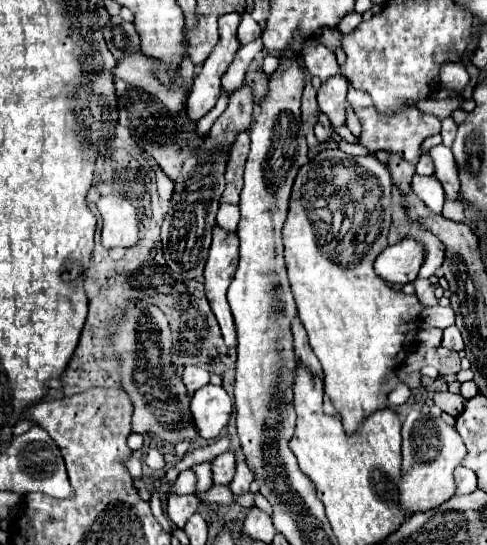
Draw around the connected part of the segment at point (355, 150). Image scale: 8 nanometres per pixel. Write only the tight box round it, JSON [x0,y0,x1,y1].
[338,139,369,157]

